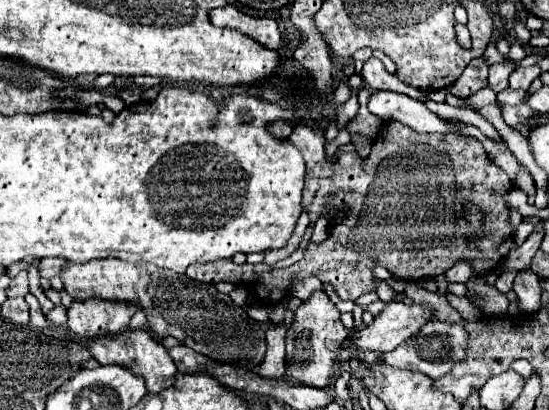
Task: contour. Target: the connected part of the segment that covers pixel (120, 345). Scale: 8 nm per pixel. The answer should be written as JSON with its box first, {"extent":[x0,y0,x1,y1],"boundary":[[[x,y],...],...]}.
{"extent":[89,329,177,393],"boundary":[[[127,329],[125,333],[121,335],[115,335],[115,337],[101,337],[101,339],[95,339],[89,343],[89,349],[93,353],[93,357],[101,365],[117,364],[129,371],[133,371],[135,375],[143,377],[145,383],[147,383],[147,391],[149,393],[159,393],[167,387],[171,387],[175,383],[175,373],[177,373],[177,367],[173,363],[173,359],[169,357],[167,349],[157,341],[155,335],[143,331],[143,329]]]}

